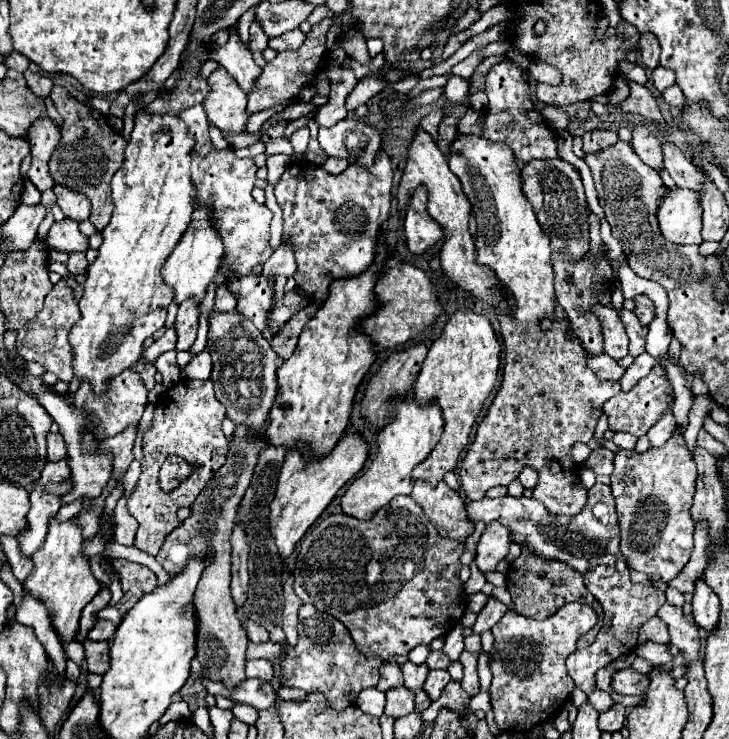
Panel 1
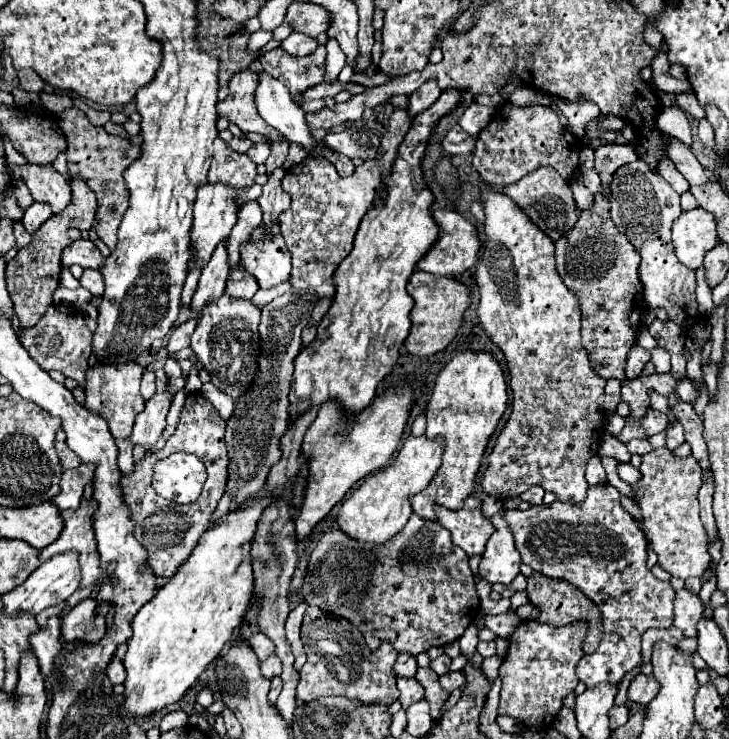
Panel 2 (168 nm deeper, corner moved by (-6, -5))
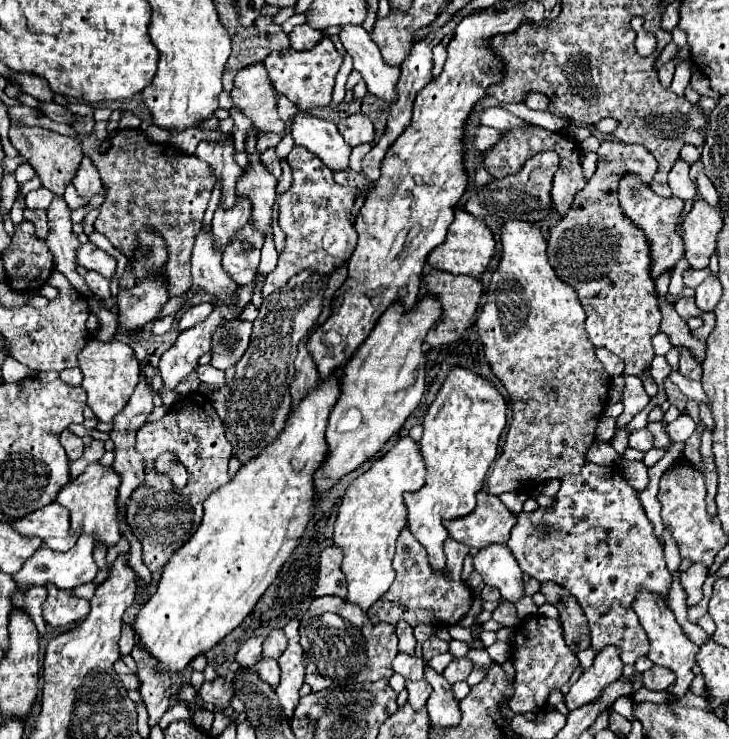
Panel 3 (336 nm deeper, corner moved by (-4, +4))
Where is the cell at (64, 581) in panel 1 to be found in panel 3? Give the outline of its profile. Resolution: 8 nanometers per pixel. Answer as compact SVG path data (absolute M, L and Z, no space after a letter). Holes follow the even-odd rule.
M95 462L87 466L81 476L65 484L65 488L61 488L57 494L57 502L71 512L71 528L91 534L95 542L103 544L105 548L111 548L111 544L117 544L121 538L116 520L119 482L121 480L113 468L103 468L99 462Z

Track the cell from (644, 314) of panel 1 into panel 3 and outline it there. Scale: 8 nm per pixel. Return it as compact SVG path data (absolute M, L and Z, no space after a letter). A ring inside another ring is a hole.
M681 348L681 360L679 360L679 372L685 376L685 378L691 378L691 380L701 380L701 366L689 356L689 350L687 348Z

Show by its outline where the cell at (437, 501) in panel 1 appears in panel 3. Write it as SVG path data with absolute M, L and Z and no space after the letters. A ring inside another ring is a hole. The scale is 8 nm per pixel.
M481 490L475 510L459 520L447 520L445 528L457 542L481 550L489 544L505 544L515 522L515 514L511 514L497 496Z

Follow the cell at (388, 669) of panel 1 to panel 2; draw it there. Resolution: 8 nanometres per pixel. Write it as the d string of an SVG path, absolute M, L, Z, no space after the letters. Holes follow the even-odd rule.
M399 653L399 659L395 663L395 673L399 677L413 677L417 671L417 661L409 653Z

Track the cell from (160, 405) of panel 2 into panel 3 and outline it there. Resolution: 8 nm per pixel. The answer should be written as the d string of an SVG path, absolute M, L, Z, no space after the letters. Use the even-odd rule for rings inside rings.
M253 282L247 284L247 286L239 286L237 306L225 306L225 304L217 302L217 304L215 304L215 310L209 314L207 320L203 320L201 324L197 324L197 326L193 326L193 328L189 328L189 330L185 330L185 332L179 334L179 338L175 340L175 344L173 344L173 346L161 356L161 360L159 360L159 374L161 374L161 378L163 378L163 386L161 386L161 390L157 390L159 396L161 396L163 392L167 392L167 390L175 390L177 384L183 382L183 380L195 370L199 358L201 358L205 352L211 350L211 334L215 332L215 328L221 326L225 318L235 318L235 316L239 316L241 310L243 310L243 306L251 300L251 294L253 294Z

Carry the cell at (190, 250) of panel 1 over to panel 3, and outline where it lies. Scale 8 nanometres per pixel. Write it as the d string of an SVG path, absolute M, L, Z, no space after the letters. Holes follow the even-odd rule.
M199 142L195 156L209 164L211 172L215 172L217 184L221 186L221 200L219 204L223 208L231 208L235 204L235 184L239 176L243 176L243 170L233 160L233 142Z

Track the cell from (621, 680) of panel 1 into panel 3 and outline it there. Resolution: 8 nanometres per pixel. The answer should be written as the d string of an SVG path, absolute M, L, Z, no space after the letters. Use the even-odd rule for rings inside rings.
M653 666L651 670L647 670L647 672L641 674L641 680L643 680L643 686L649 688L649 690L665 690L665 688L671 686L671 682L675 680L675 676L667 668Z

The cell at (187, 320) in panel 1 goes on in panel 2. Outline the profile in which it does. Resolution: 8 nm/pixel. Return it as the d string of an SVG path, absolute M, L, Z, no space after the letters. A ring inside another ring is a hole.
M221 241L221 245L217 245L217 249L213 251L213 257L209 259L209 263L203 267L199 287L191 303L191 309L195 313L199 313L205 305L209 305L211 301L223 295L229 269L231 265L229 265L229 255L227 255L227 241Z

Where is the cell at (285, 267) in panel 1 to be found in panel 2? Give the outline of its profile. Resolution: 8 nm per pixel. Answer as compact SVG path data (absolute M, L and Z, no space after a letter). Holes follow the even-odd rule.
M275 169L275 171L269 175L267 183L263 185L263 195L257 199L259 205L261 205L261 209L263 209L263 213L267 213L267 215L263 215L263 221L265 221L267 225L269 225L271 219L277 219L279 213L285 211L285 209L291 205L289 193L283 191L283 187L281 187L283 175L285 175L283 169Z

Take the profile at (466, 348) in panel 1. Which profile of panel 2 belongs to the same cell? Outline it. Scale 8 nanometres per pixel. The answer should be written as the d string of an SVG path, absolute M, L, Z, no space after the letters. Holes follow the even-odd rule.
M463 351L455 355L445 369L439 373L433 389L433 397L427 407L427 437L435 439L441 435L445 439L443 465L431 479L429 487L417 493L411 501L413 511L421 519L435 519L433 505L441 505L451 511L459 511L463 501L473 495L477 471L483 465L483 453L489 445L491 435L497 429L499 419L507 409L507 383L503 371L493 355Z

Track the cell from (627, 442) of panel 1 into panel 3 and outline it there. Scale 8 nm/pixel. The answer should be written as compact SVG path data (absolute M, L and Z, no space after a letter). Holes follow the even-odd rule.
M647 428L631 432L629 434L629 446L635 448L635 450L641 450L641 452L653 448L653 436L651 436L651 432Z

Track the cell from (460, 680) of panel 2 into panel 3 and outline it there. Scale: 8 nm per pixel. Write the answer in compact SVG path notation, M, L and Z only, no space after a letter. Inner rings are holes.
M453 658L451 664L449 664L449 666L445 668L445 672L443 672L443 678L445 678L447 682L455 684L455 682L465 680L471 670L473 670L473 662L471 662L471 660L467 660L467 658Z

